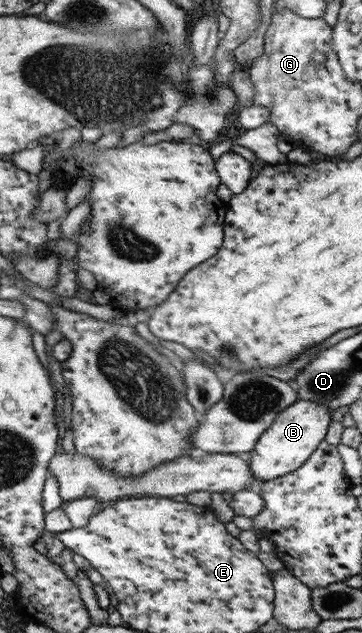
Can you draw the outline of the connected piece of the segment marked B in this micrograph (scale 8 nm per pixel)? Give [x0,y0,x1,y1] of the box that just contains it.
[248,400,331,485]

